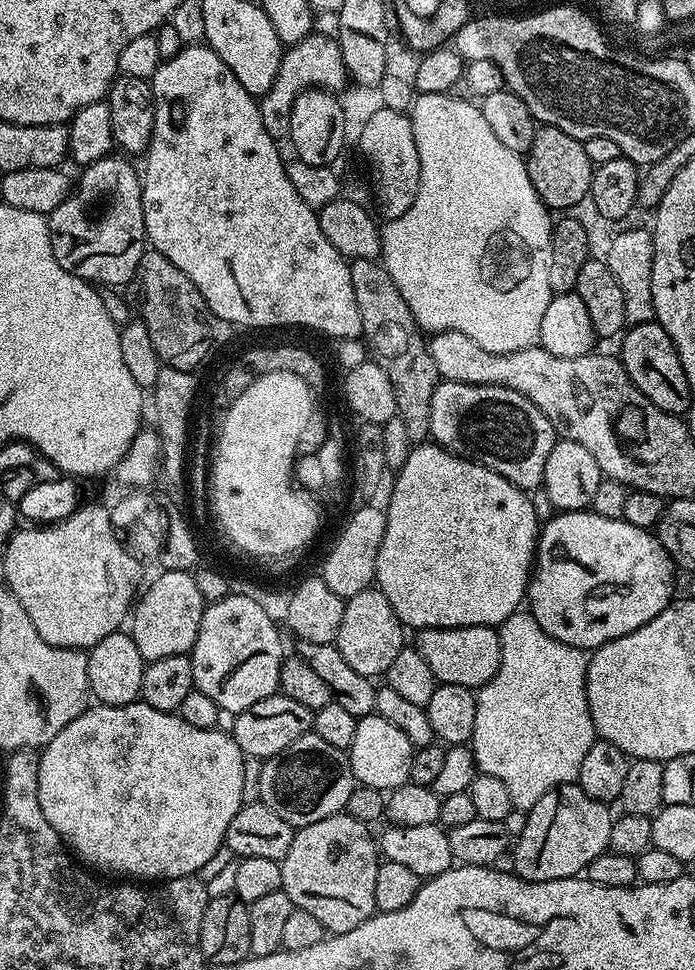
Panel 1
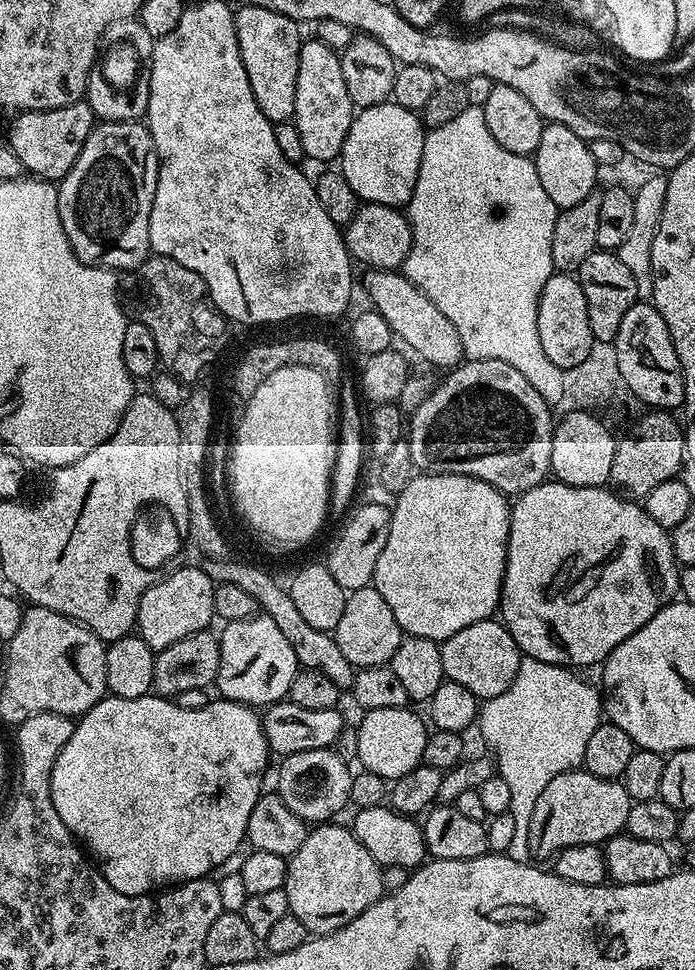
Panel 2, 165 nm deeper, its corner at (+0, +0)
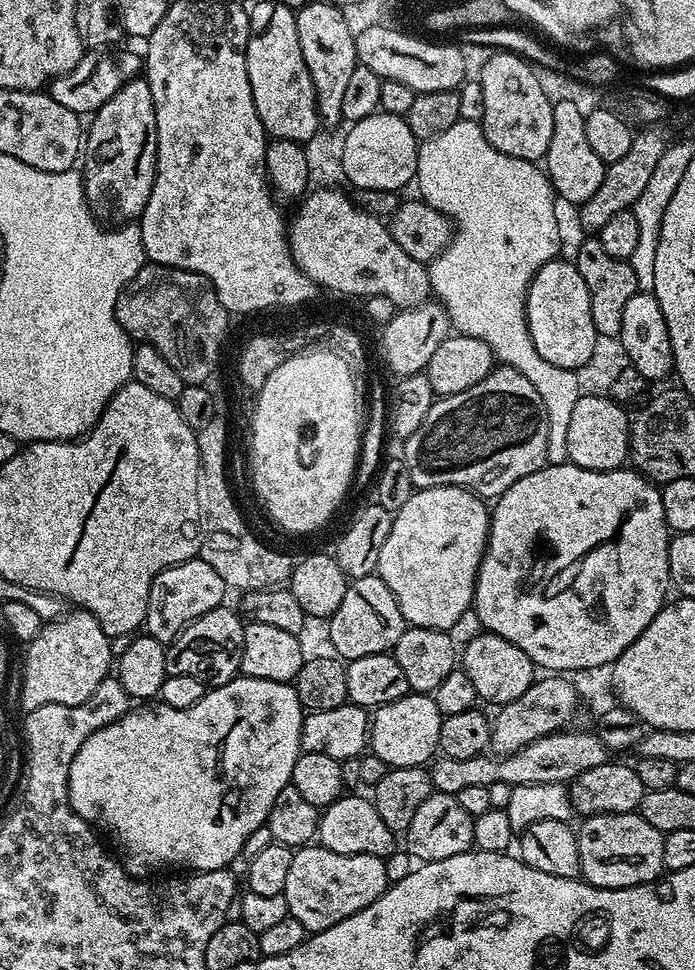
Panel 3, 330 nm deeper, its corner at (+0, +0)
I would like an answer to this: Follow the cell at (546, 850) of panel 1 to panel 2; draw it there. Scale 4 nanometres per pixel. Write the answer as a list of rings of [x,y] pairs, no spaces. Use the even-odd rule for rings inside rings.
[[[583,770],[558,774],[558,778],[553,778],[546,790],[538,794],[534,815],[530,817],[528,845],[533,857],[537,861],[551,861],[570,846],[603,845],[624,832],[633,803],[619,779],[598,778]]]

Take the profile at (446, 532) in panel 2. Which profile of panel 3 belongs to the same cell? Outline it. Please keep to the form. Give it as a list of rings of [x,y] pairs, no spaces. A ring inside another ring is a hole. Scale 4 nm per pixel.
[[[454,486],[413,491],[410,502],[394,513],[390,534],[378,553],[375,575],[390,586],[405,625],[448,632],[467,612],[469,615],[480,560],[488,545],[489,519],[489,505],[481,497]]]

